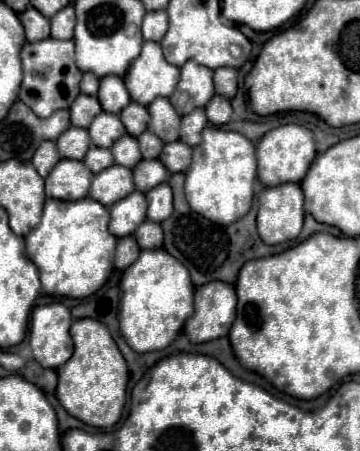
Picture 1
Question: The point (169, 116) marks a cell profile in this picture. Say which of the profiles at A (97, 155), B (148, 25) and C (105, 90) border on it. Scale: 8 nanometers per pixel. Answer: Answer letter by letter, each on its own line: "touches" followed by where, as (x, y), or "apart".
A: apart
B: apart
C: apart

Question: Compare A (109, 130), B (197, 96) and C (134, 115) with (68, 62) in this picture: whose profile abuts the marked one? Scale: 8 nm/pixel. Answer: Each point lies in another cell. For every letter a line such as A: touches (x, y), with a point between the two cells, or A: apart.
A: apart
B: apart
C: apart

